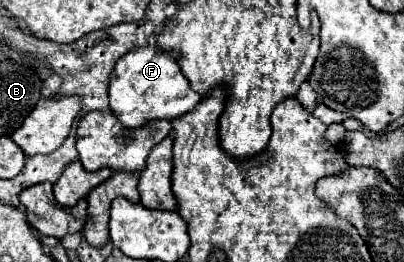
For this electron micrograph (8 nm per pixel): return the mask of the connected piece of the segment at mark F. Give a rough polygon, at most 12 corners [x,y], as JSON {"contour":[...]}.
{"contour":[[141,47],[115,63],[109,107],[125,127],[197,107],[175,57]]}

